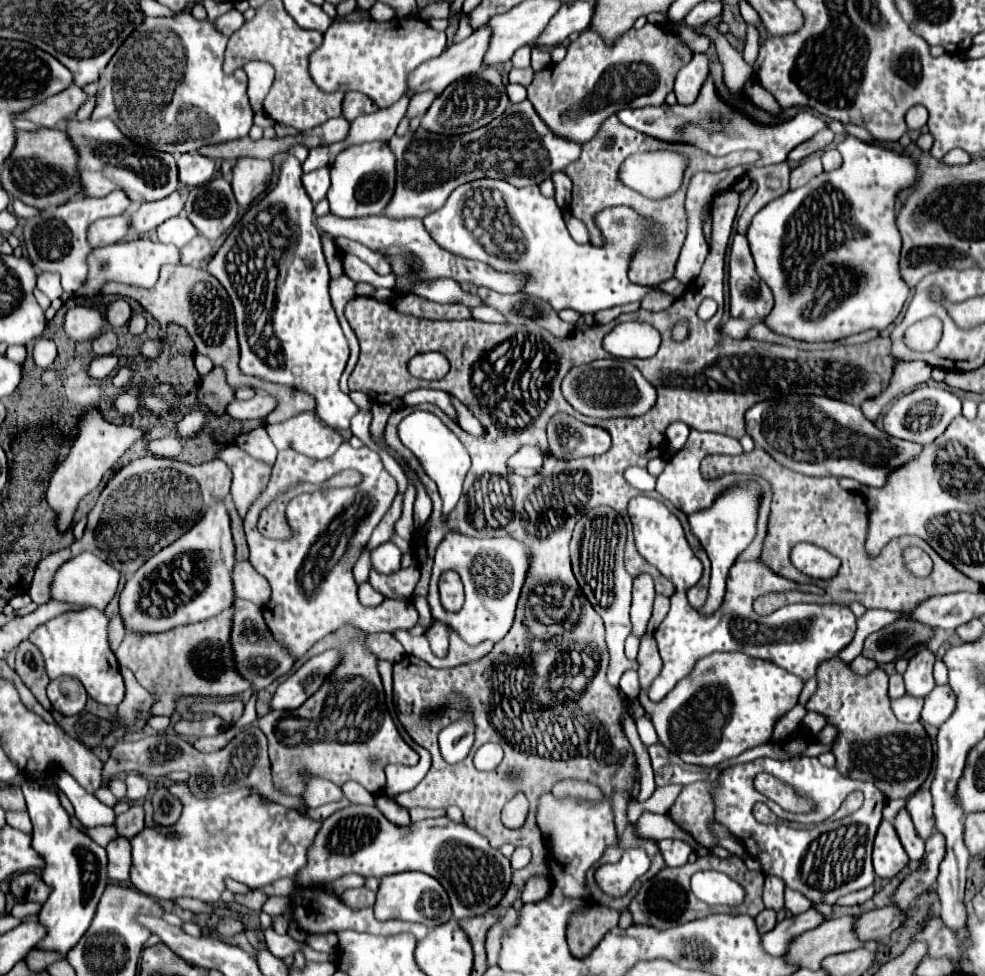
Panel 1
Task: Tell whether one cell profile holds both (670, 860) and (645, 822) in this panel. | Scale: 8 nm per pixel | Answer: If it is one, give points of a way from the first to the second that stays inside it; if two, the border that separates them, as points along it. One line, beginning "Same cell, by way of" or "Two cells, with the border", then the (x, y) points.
Two cells, with the border (657, 841), (662, 839), (682, 840), (692, 848), (692, 851)

